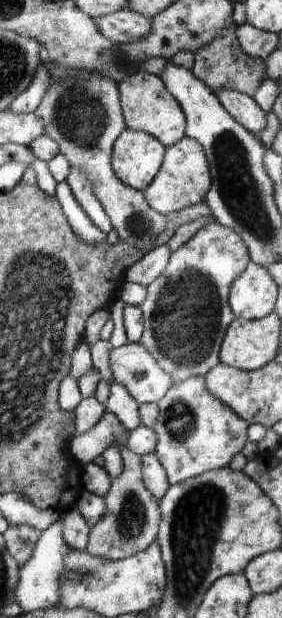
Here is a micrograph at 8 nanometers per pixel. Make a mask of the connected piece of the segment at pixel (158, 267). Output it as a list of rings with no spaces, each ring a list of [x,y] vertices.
[[[169,244],[157,246],[152,252],[126,269],[124,281],[139,283],[148,288],[157,278],[164,274],[173,255]]]

